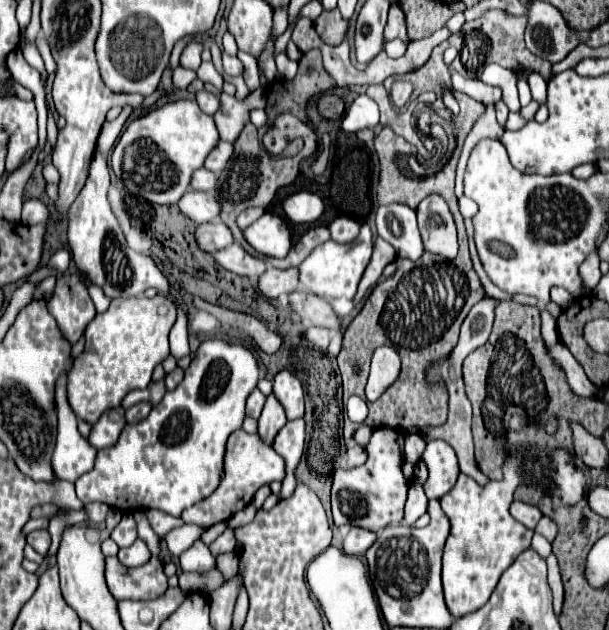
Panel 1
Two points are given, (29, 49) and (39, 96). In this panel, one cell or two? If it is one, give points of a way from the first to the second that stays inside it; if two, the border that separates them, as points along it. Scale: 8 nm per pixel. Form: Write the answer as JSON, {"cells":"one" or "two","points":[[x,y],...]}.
{"cells":"two","points":[[21,47],[25,60],[28,62],[28,64],[30,64],[30,66],[32,66],[32,68],[38,70],[41,76],[41,81],[44,84]]}

